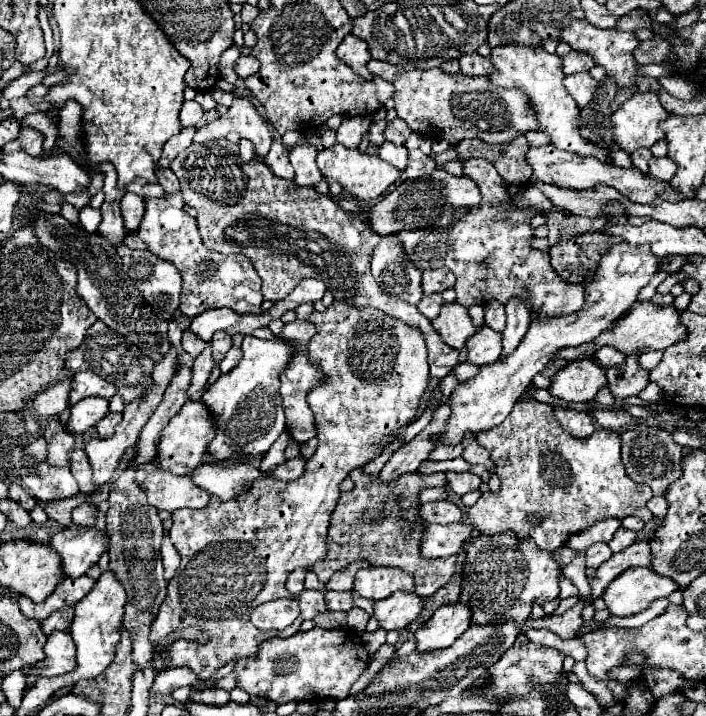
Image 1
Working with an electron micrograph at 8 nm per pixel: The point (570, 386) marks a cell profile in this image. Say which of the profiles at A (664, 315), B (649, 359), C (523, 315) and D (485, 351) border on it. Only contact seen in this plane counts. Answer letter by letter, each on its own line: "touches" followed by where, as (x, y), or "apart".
A: touches (582, 358)
B: apart
C: apart
D: apart

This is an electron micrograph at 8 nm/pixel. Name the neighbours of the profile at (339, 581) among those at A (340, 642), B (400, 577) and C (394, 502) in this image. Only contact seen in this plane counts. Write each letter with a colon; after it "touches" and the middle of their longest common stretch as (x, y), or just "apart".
A: apart
B: touches (355, 573)
C: touches (347, 565)

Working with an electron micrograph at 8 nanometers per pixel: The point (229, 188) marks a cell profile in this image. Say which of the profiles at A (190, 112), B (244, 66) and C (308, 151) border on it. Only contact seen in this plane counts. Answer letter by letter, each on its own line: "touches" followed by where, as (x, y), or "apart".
A: apart
B: apart
C: touches (302, 185)

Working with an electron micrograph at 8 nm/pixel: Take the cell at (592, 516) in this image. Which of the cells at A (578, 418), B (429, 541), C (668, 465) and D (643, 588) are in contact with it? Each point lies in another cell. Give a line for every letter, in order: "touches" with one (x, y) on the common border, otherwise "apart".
A: touches (567, 432)
B: touches (470, 525)
C: touches (625, 469)
D: apart

